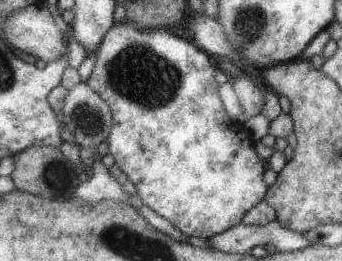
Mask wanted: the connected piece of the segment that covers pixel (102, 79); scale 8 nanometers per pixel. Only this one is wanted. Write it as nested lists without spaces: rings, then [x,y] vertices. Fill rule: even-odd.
[[[126,19],[115,22],[112,27],[102,36],[101,42],[95,52],[96,60],[92,72],[85,81],[86,85],[97,93],[111,111],[112,125],[106,139],[109,153],[112,155],[120,171],[126,175],[127,180],[134,185],[136,194],[144,205],[147,205],[156,214],[167,219],[178,231],[185,236],[208,239],[210,236],[219,234],[229,227],[234,227],[243,221],[243,215],[257,203],[264,199],[267,185],[263,182],[262,174],[266,168],[265,160],[258,154],[258,146],[255,144],[249,131],[242,122],[234,121],[226,113],[222,105],[218,84],[214,80],[214,65],[211,56],[202,51],[198,46],[189,43],[188,40],[175,37],[172,31],[166,30],[139,30],[135,23]]]

